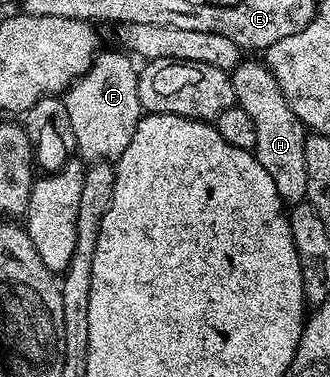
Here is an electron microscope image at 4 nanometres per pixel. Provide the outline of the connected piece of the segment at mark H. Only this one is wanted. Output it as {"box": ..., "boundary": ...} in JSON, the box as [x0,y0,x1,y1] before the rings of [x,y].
{"box":[230,60,308,207],"boundary":[[[242,60],[230,74],[230,83],[234,89],[236,104],[248,112],[252,124],[256,124],[256,148],[252,151],[255,160],[264,164],[264,172],[272,176],[276,192],[287,207],[306,201],[308,171],[304,169],[304,144],[308,133],[302,121],[288,108],[276,76],[266,67],[265,61],[247,62]]]}

